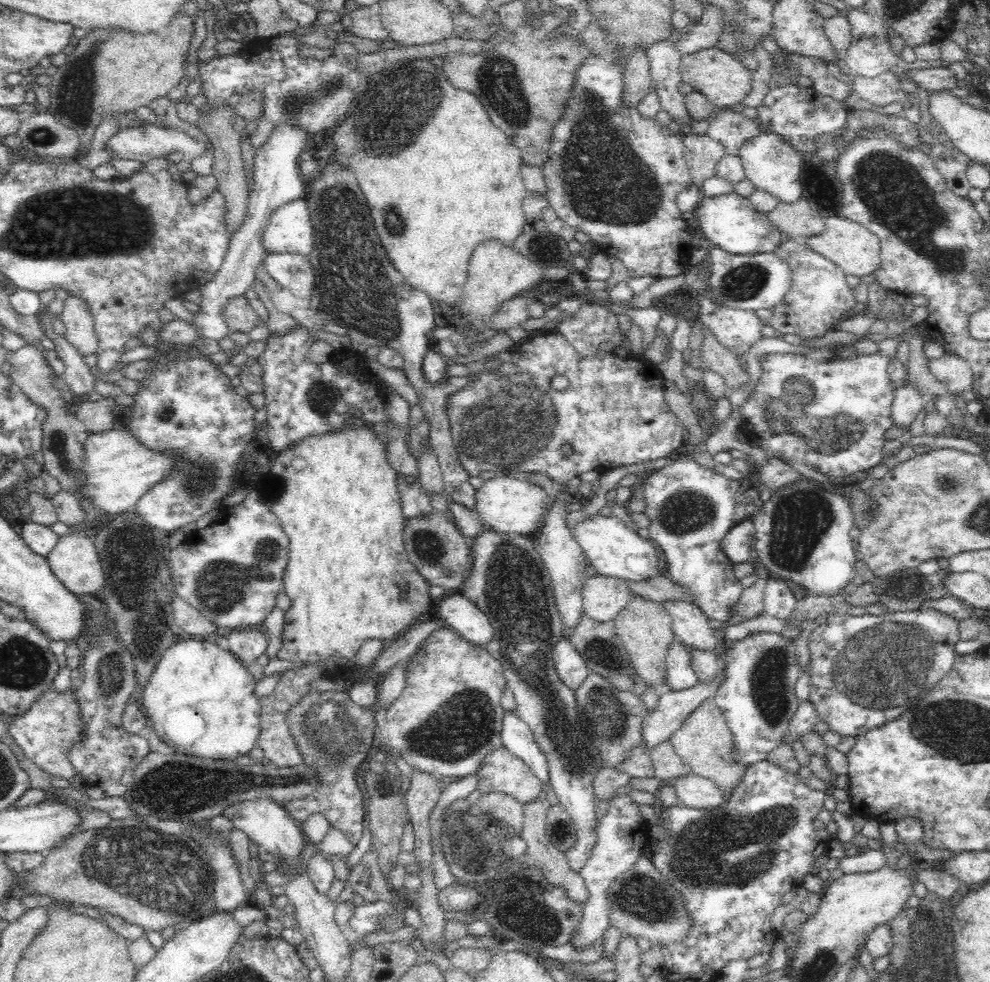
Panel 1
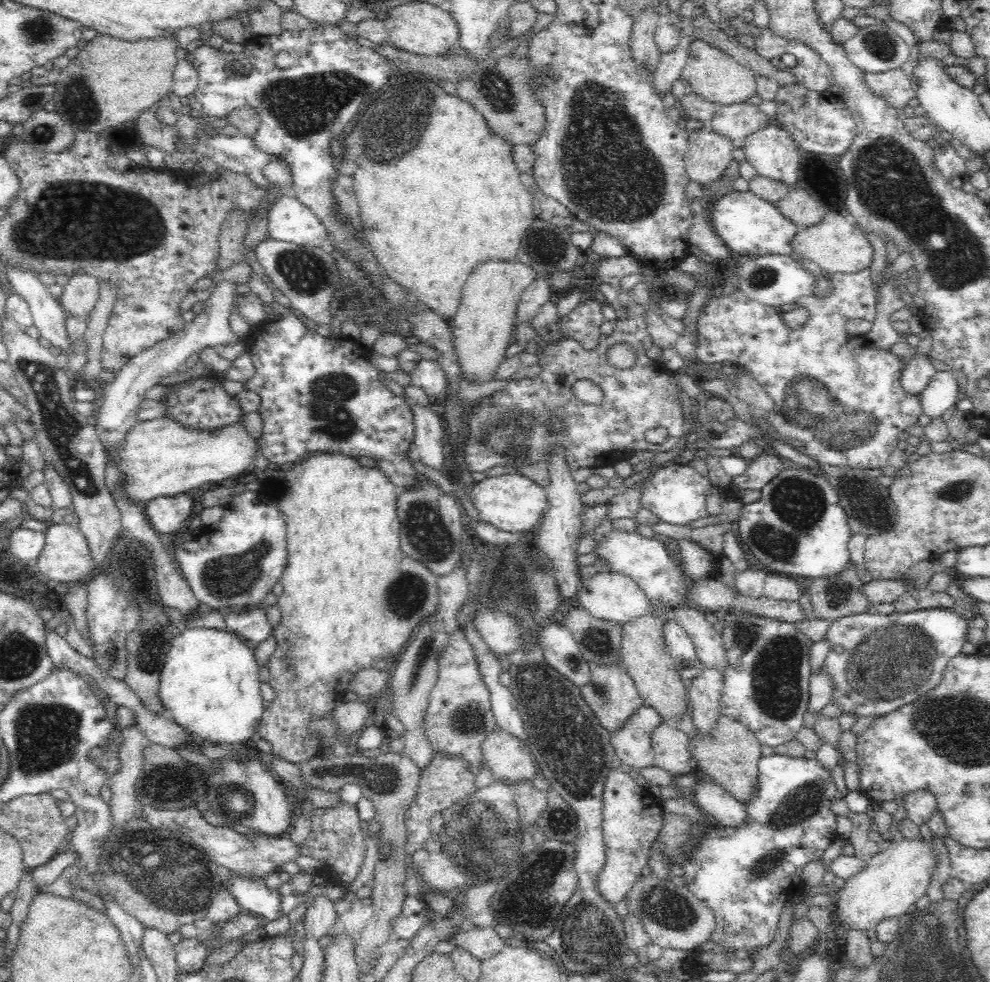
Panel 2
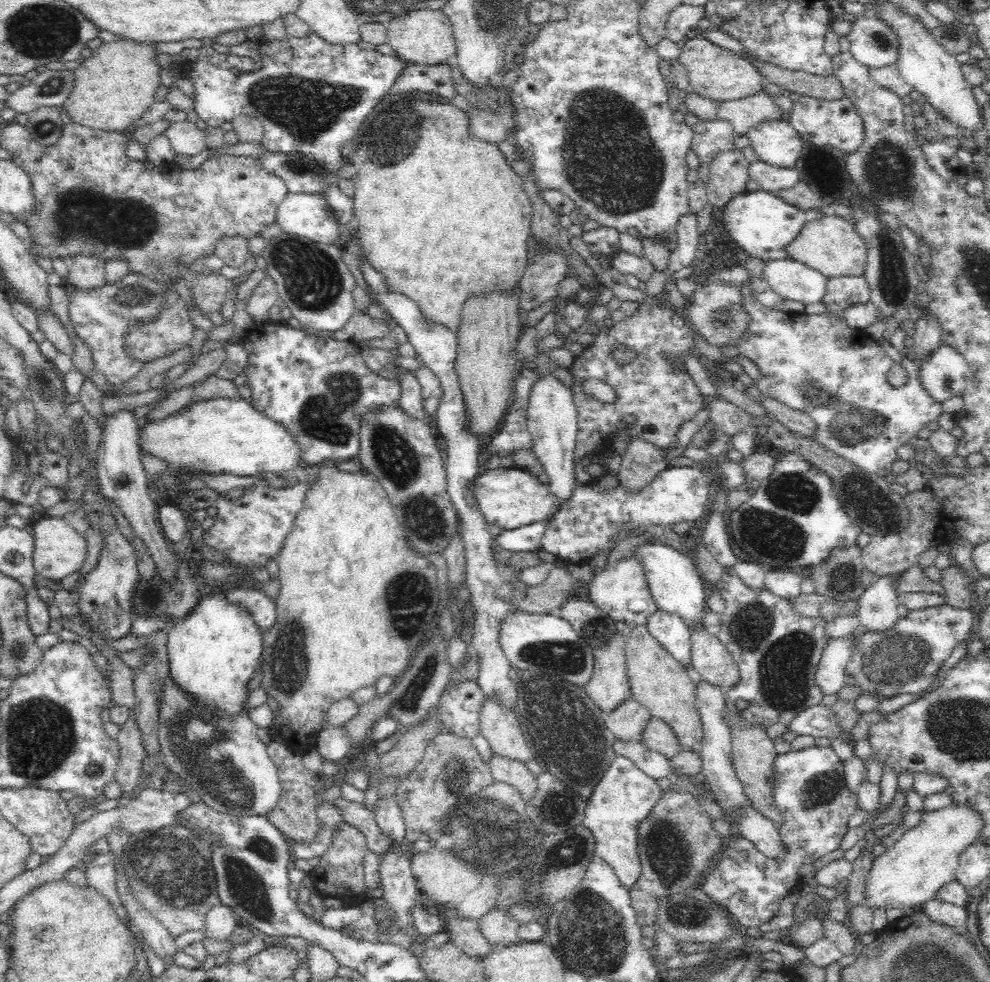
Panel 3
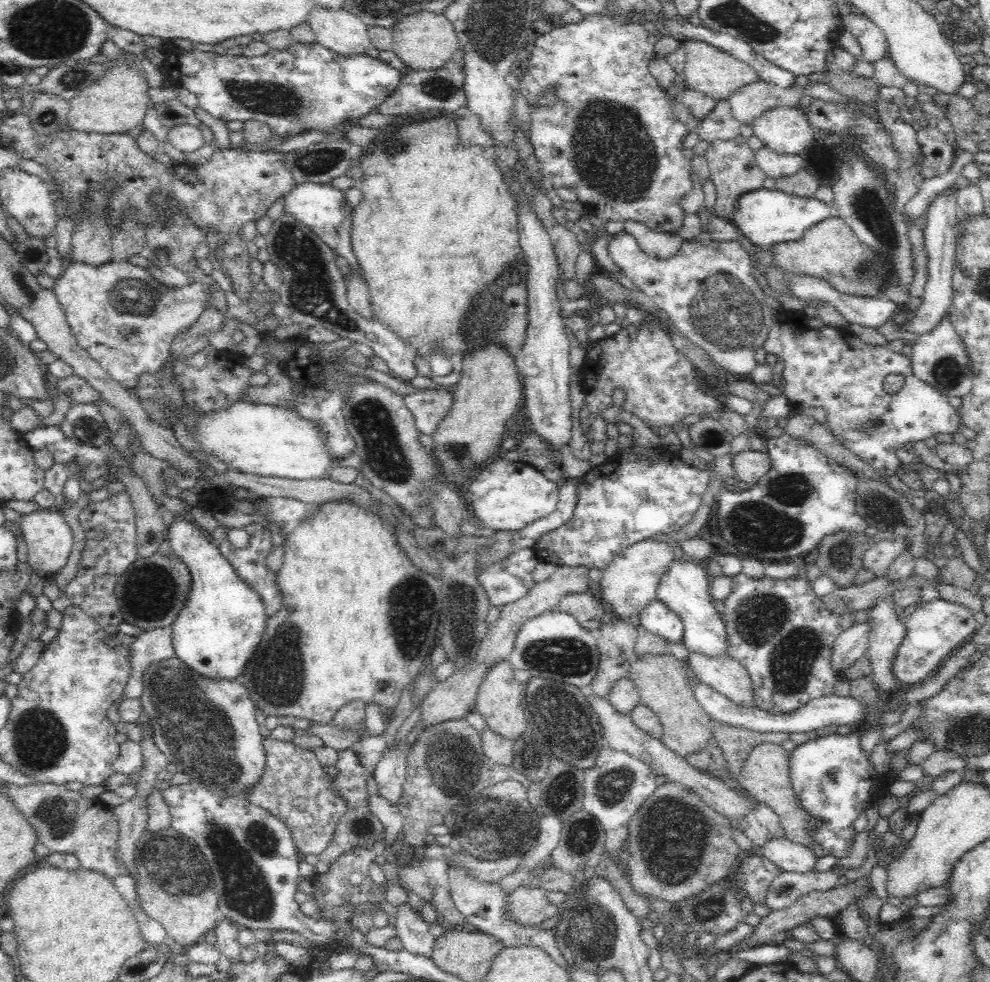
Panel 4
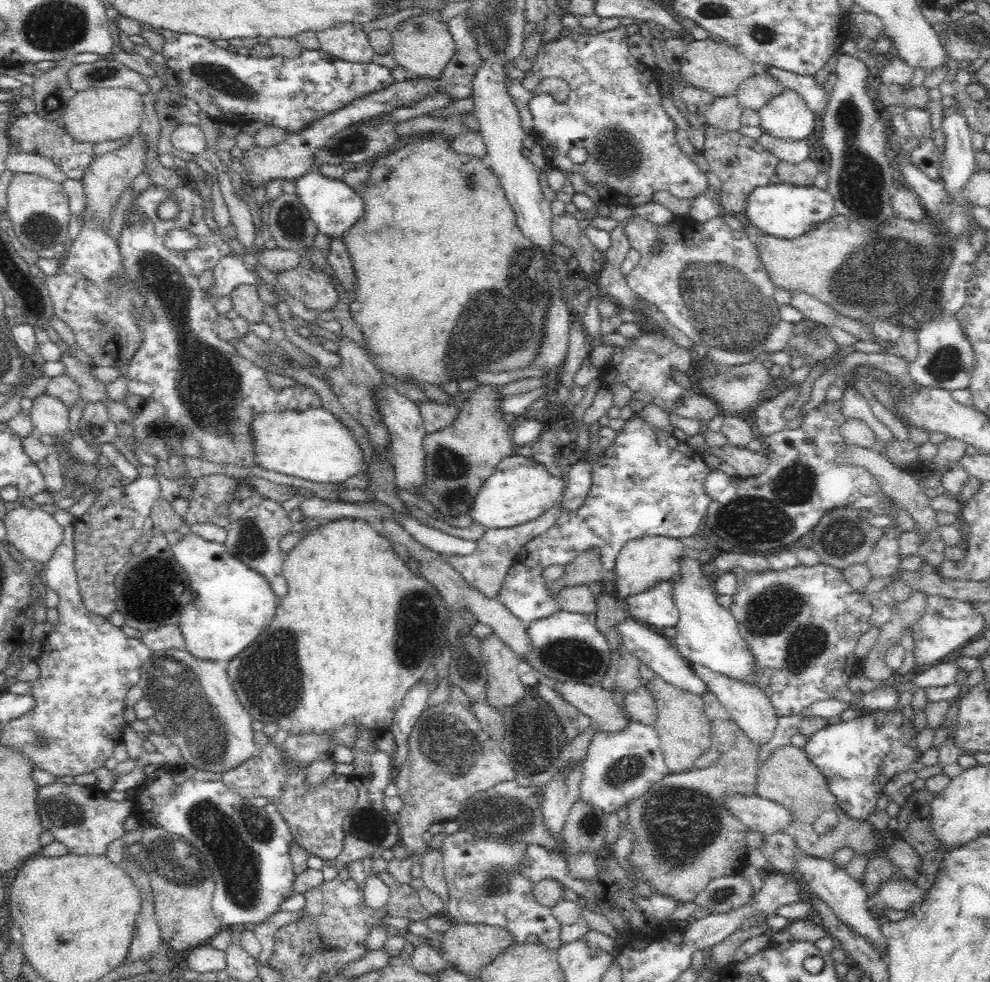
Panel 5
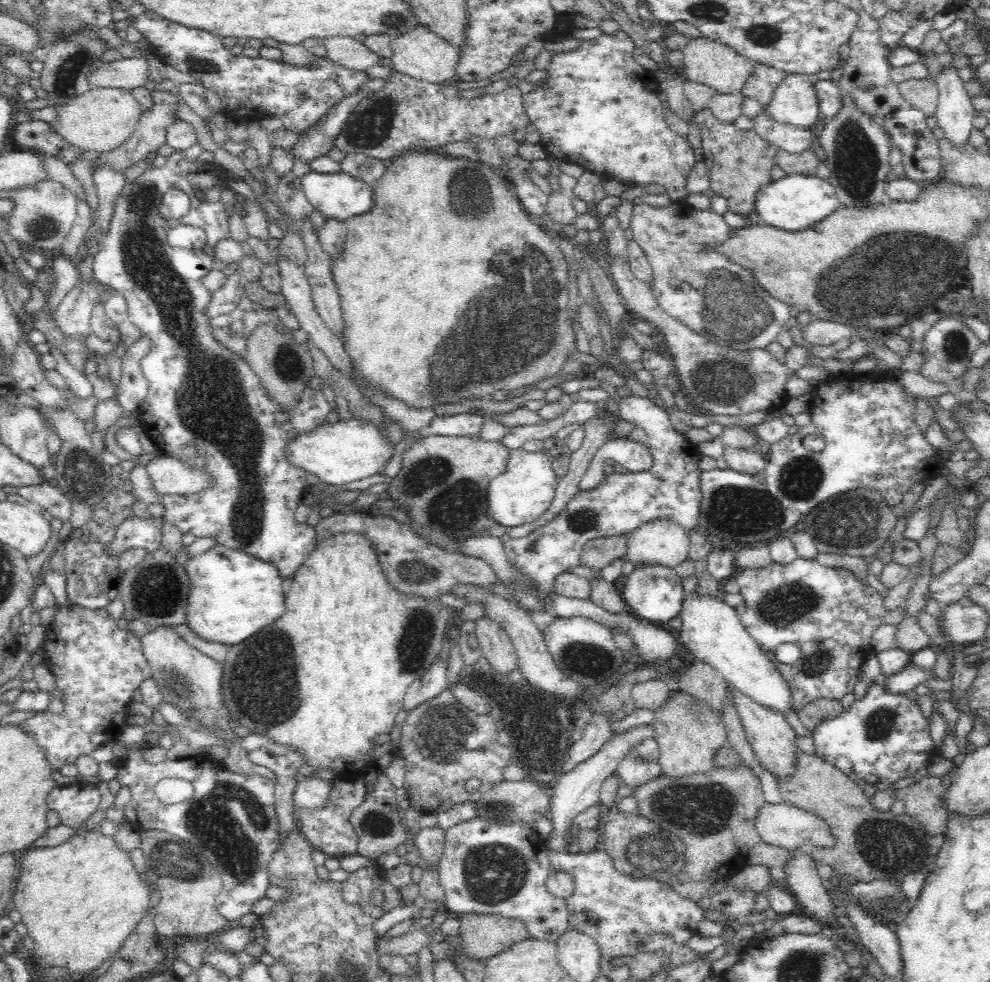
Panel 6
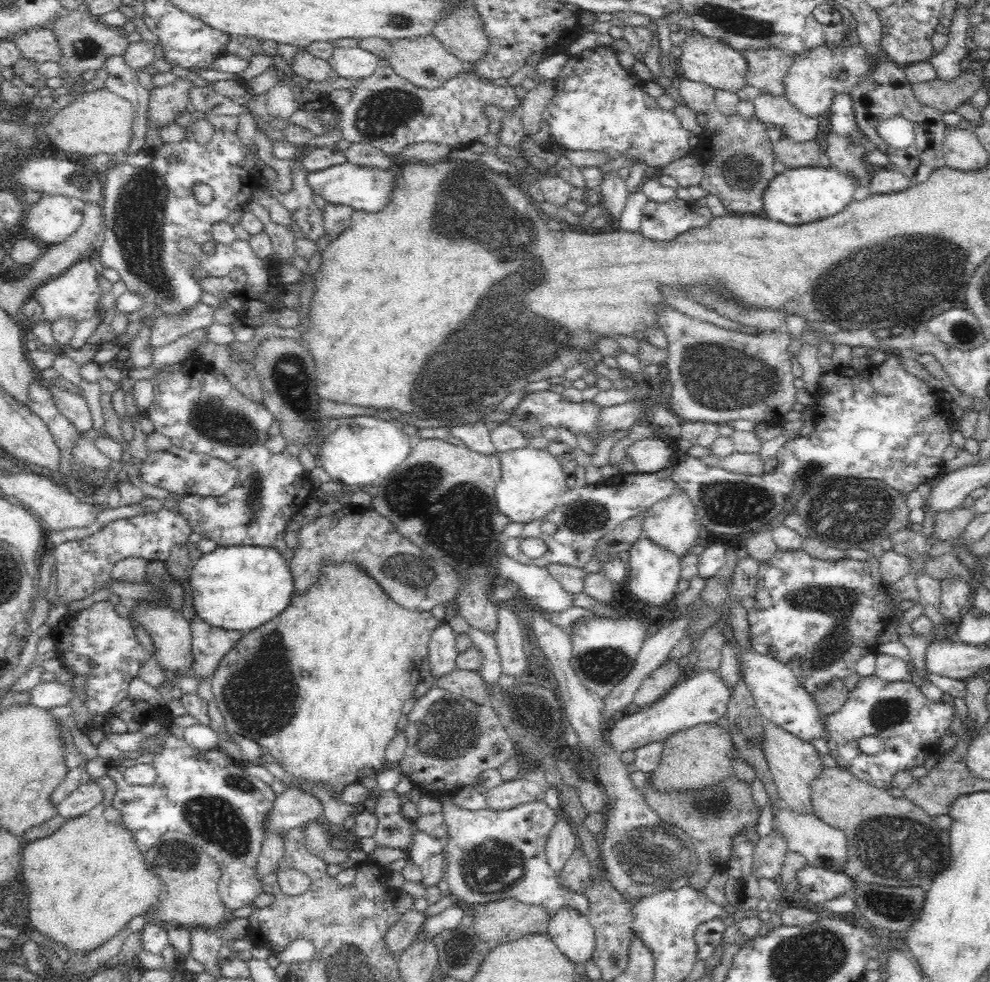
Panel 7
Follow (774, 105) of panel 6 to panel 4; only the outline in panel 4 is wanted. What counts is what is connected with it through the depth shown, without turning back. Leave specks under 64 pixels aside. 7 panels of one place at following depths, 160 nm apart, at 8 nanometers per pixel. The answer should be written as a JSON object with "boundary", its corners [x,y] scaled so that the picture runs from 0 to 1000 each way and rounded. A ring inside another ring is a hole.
{"boundary":[[[808,107],[780,108],[759,127],[761,136],[788,157],[812,157],[825,138]]]}

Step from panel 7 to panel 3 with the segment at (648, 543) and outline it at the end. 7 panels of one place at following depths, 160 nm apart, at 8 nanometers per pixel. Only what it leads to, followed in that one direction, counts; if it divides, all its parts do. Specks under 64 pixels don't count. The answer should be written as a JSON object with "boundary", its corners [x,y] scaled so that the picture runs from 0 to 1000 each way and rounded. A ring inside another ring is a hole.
{"boundary":[[[665,620],[653,629],[652,636],[655,644],[685,674],[692,678],[698,676],[698,642],[689,628]]]}

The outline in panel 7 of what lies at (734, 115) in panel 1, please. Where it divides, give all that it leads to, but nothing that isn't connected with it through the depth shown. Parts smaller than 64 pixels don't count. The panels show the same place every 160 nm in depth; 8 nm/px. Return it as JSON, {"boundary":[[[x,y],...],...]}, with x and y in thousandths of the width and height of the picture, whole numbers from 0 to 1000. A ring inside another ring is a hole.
{"boundary":[[[774,47],[766,51],[752,51],[749,55],[756,66],[755,86],[782,98],[793,96],[793,77],[802,63],[803,53]]]}

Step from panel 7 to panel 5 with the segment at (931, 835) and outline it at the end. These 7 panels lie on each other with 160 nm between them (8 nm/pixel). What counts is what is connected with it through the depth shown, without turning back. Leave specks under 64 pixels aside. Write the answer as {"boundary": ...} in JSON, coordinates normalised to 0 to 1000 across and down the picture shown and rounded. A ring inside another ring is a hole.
{"boundary":[[[796,758],[783,763],[774,778],[766,784],[764,807],[766,811],[777,813],[799,825],[804,834],[799,848],[805,866],[812,872],[840,877],[844,868],[857,863],[862,870],[875,871],[877,877],[883,871],[893,871],[899,876],[896,867],[906,855],[911,855],[911,850],[905,844],[896,841],[887,846],[876,834],[863,834],[855,830],[837,804],[835,792],[826,781],[820,779],[812,762]]]}

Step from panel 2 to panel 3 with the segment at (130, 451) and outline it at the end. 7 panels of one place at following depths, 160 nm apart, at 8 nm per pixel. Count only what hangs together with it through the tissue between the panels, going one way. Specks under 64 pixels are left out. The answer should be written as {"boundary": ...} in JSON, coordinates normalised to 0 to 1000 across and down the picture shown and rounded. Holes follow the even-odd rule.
{"boundary":[[[212,405],[200,408],[189,420],[178,419],[166,428],[147,431],[140,441],[140,454],[142,458],[147,458],[149,462],[160,464],[160,466],[170,470],[170,479],[164,485],[166,489],[156,491],[151,488],[152,497],[157,499],[160,496],[160,498],[163,498],[163,503],[166,502],[168,497],[177,498],[191,489],[191,487],[186,487],[184,491],[183,489],[177,489],[174,481],[178,477],[193,477],[197,481],[203,479],[203,481],[209,481],[210,483],[213,483],[212,481],[217,483],[230,481],[236,484],[260,485],[262,482],[267,484],[270,481],[291,481],[311,475],[308,470],[304,470],[305,459],[297,443],[291,440],[286,432],[259,418],[254,408],[246,405]]]}

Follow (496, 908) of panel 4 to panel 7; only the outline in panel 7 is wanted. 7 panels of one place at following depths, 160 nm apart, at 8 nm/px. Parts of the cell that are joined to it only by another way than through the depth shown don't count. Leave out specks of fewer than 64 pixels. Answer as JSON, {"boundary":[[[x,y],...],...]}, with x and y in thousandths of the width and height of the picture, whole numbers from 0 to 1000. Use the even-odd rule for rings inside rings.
{"boundary":[[[451,807],[440,813],[445,818],[445,829],[453,843],[453,856],[448,859],[453,872],[452,896],[461,919],[476,924],[479,921],[520,914],[529,921],[542,921],[553,925],[556,934],[568,923],[577,923],[588,931],[595,928],[595,916],[592,913],[566,903],[551,871],[554,853],[564,837],[564,825],[562,827],[549,815],[537,815],[507,825],[493,821],[487,825],[471,825],[458,817],[458,811],[459,808]]]}

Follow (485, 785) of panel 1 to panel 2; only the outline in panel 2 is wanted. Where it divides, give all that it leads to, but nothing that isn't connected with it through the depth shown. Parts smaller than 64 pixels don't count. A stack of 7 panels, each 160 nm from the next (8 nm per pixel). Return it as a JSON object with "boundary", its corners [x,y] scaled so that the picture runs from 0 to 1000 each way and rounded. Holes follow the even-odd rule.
{"boundary":[[[500,740],[487,758],[488,772],[497,784],[498,796],[537,794],[543,788],[542,778],[531,759],[519,748]]]}

